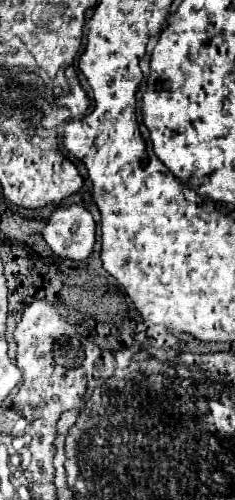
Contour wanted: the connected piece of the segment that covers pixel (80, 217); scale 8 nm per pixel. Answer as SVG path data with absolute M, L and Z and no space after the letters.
M81 205L57 207L47 219L43 239L55 255L71 261L85 261L95 247L93 215Z

